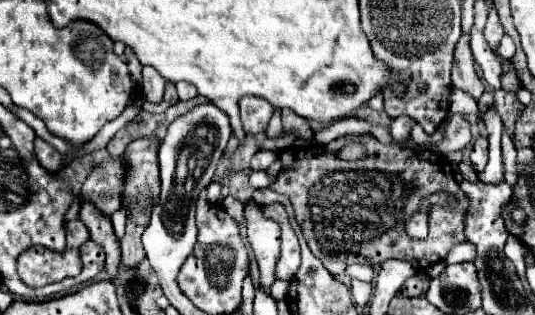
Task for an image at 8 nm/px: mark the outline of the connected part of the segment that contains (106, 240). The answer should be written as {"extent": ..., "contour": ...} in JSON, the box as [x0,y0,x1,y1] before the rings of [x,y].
{"extent":[80,202,120,276],"contour":[[[82,202],[80,218],[84,220],[86,226],[90,226],[90,238],[104,248],[106,270],[108,270],[110,276],[114,276],[118,262],[120,262],[120,244],[118,244],[118,238],[112,232],[110,220],[106,216],[102,216],[94,206],[90,206],[90,202]]]}

